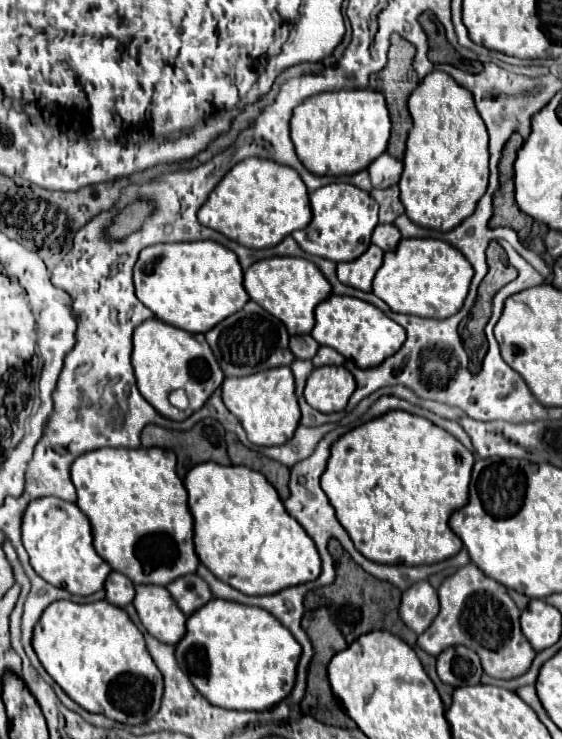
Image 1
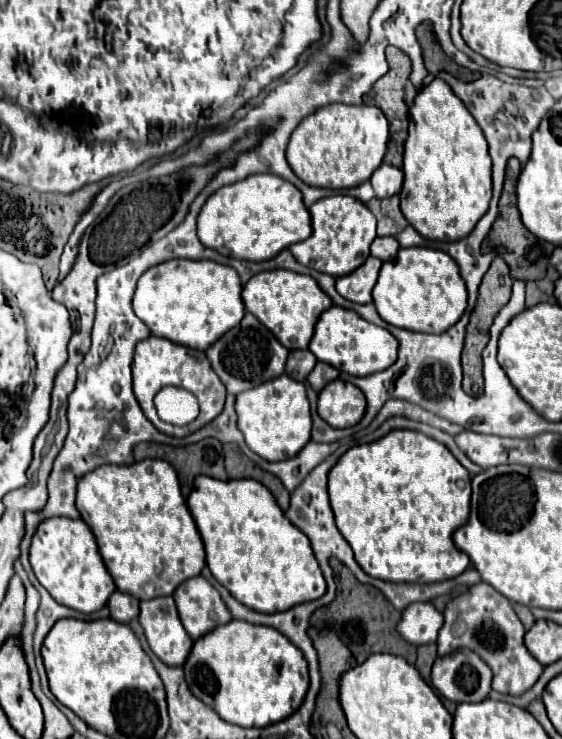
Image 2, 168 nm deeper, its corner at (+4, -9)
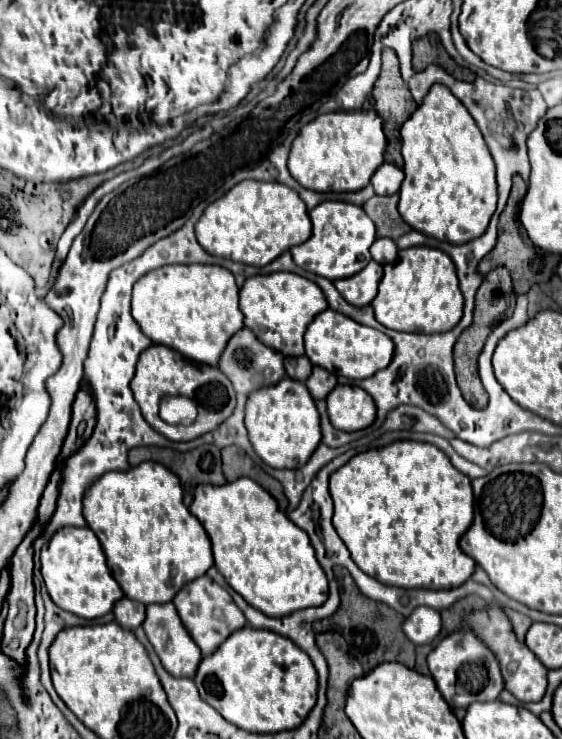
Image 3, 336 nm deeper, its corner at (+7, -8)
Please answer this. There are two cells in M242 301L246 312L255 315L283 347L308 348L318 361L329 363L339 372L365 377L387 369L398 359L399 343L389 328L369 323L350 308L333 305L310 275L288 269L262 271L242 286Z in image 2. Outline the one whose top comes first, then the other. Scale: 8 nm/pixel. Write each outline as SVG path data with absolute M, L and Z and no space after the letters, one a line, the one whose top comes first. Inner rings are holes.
M288 269L266 270L253 275L253 278L242 286L242 301L245 304L246 312L255 315L262 325L267 327L267 330L271 331L281 345L288 350L308 348L319 316L333 306L333 300L321 290L314 277Z
M333 305L319 316L308 349L322 363L329 363L339 372L365 377L387 369L398 359L399 343L389 328L379 327L363 319L356 311Z

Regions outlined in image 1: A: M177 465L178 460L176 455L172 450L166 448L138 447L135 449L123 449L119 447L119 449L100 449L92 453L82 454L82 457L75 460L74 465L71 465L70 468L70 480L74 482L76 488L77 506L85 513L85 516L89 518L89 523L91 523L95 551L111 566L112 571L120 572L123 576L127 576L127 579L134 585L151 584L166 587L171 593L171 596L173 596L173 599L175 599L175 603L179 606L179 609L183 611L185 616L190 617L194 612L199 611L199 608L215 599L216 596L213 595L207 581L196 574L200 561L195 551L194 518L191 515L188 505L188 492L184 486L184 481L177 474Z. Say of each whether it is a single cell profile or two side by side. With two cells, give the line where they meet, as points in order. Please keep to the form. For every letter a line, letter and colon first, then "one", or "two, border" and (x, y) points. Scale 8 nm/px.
A: two, border (195, 573), (186, 573), (176, 577), (166, 587)

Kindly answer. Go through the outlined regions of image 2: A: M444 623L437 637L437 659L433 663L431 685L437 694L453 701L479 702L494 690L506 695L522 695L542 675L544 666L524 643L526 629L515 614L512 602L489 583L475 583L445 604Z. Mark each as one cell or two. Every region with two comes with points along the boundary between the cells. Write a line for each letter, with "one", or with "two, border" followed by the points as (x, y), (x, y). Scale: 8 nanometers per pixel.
A: two, border (437, 656), (443, 656), (459, 648), (472, 650), (490, 669), (490, 686), (492, 689)

